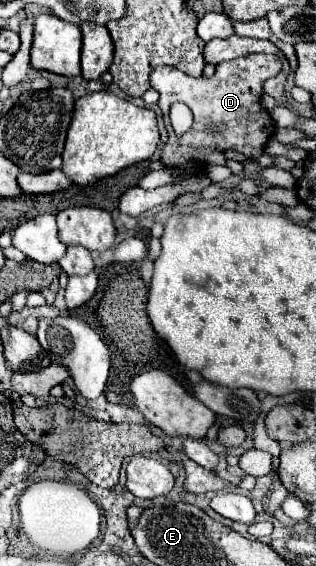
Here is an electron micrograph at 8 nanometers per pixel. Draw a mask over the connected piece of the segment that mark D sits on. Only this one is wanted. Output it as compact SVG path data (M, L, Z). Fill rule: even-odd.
M251 54L237 60L229 60L219 64L211 78L193 78L173 66L159 66L151 72L151 86L161 94L159 108L163 110L165 126L169 132L169 140L161 152L161 160L169 168L191 168L199 166L195 148L205 146L213 150L237 150L245 156L259 156L263 146L273 136L275 124L269 118L267 110L261 106L263 82L281 72L281 60L273 54ZM175 102L183 102L193 112L193 128L183 136L177 136L169 122L169 108Z

